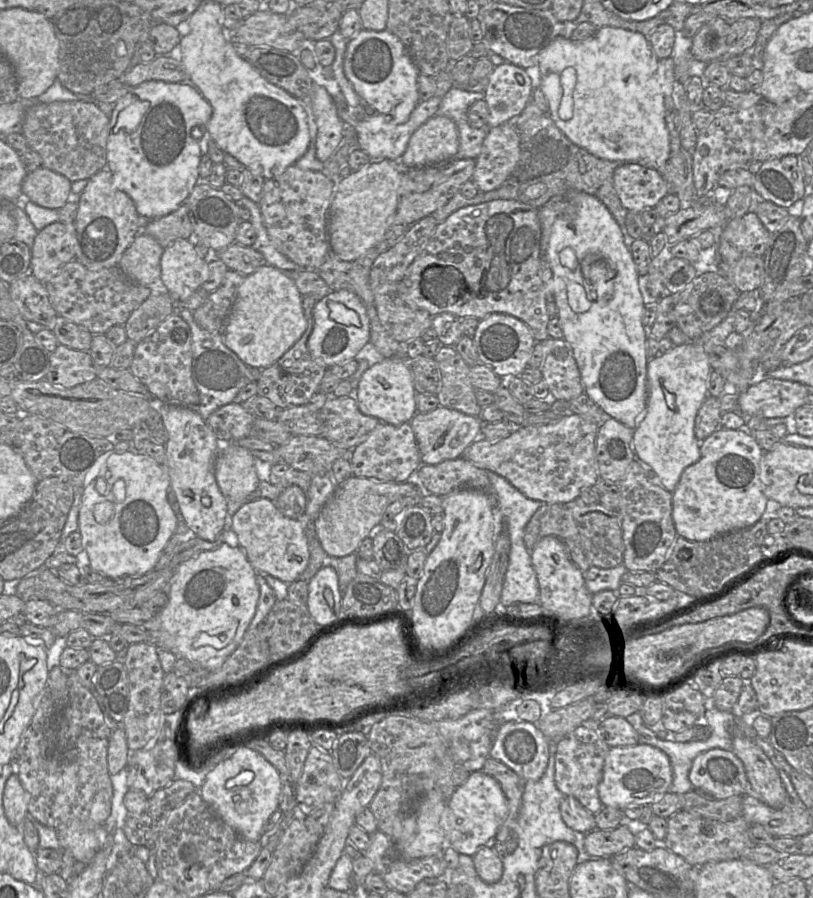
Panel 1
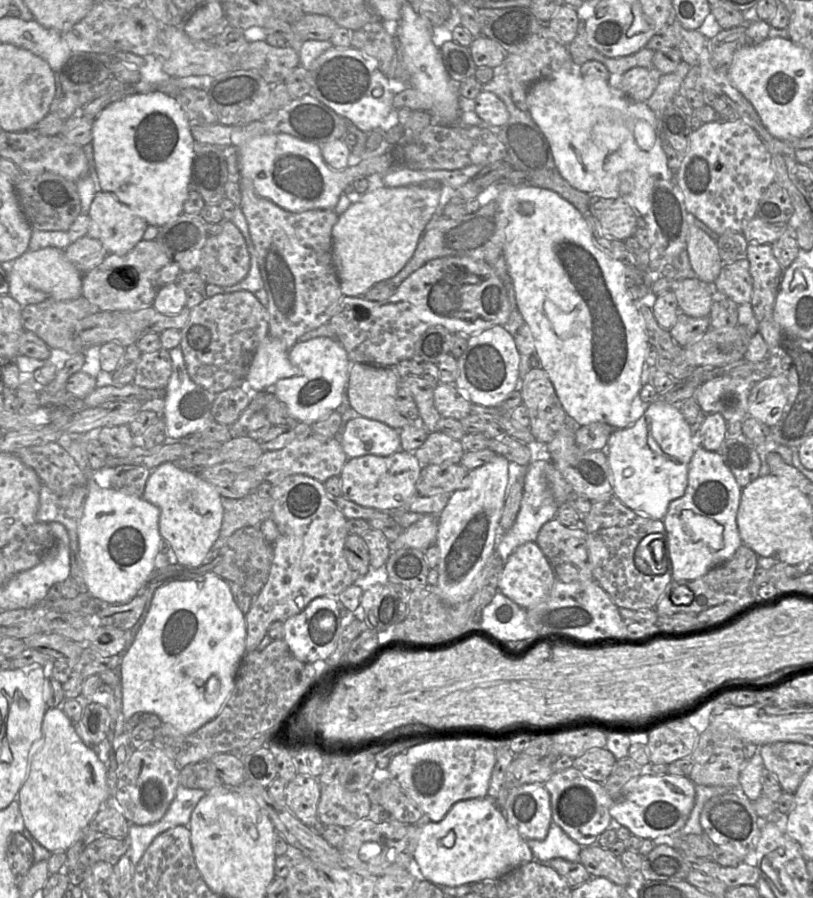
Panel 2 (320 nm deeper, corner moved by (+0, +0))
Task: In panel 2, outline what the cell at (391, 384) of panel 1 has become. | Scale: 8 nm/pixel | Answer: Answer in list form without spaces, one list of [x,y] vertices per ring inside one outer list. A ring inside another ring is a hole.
[[[363,416],[351,418],[340,433],[348,459],[364,455],[389,456],[401,449],[400,430]]]

